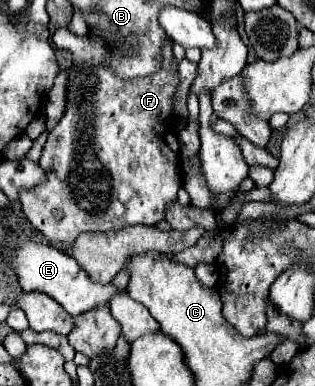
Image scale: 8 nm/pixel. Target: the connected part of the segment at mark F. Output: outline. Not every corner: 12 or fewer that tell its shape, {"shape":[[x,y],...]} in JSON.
{"shape":[[172,40],[118,78],[72,52],[66,112],[20,190],[52,244],[158,224],[182,184]]}

